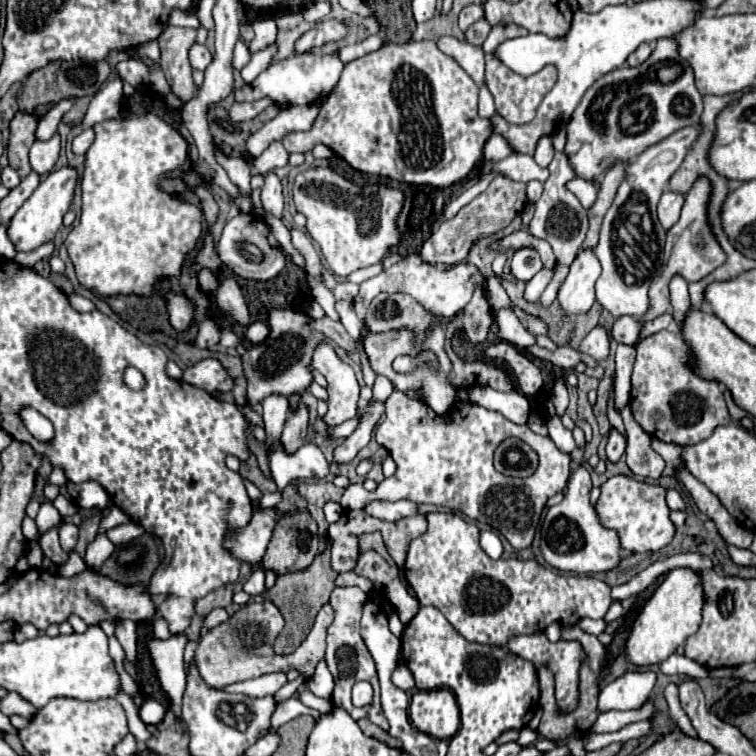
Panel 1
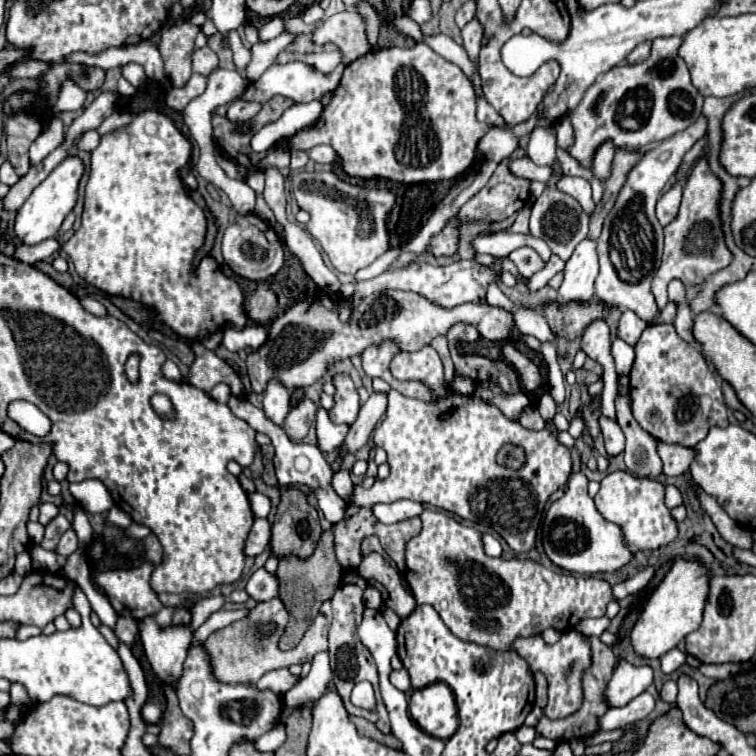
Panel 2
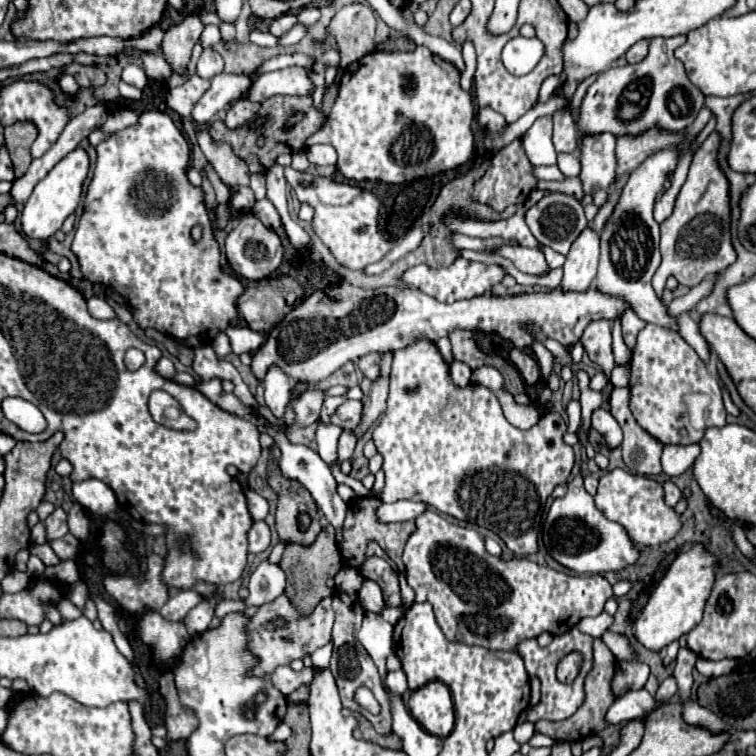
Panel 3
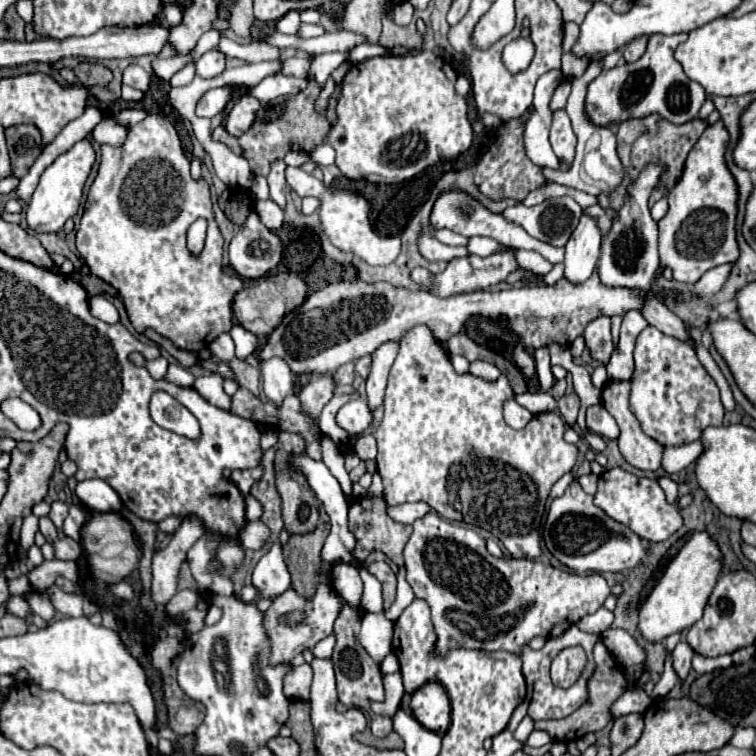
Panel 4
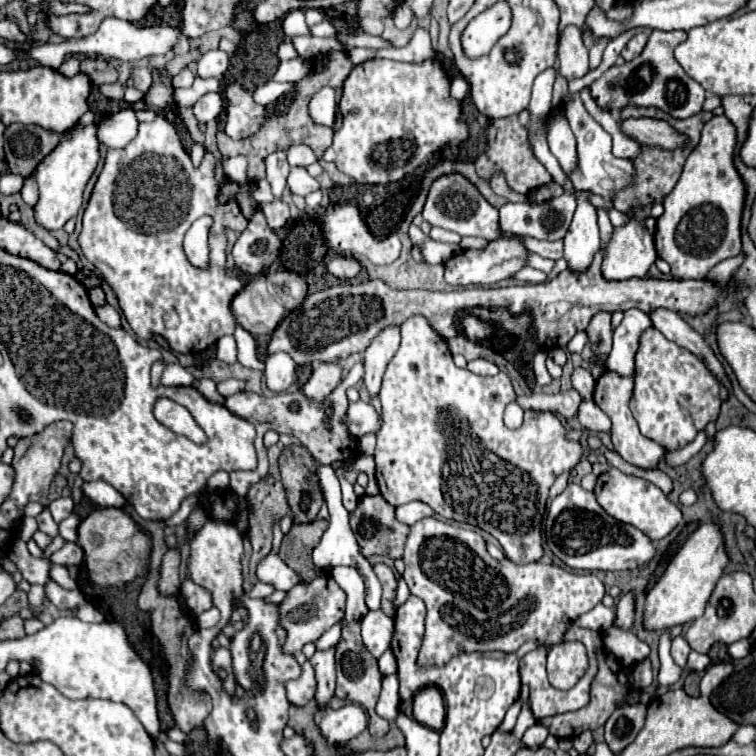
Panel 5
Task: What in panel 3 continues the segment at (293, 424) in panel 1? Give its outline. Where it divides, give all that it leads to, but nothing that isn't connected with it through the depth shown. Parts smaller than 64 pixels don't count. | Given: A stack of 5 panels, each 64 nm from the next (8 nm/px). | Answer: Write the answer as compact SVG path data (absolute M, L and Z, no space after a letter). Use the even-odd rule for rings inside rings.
M310 386L306 392L302 392L296 398L296 402L292 404L294 412L296 412L296 424L310 426L310 424L318 422L324 398L326 398L326 390L322 390L322 388Z

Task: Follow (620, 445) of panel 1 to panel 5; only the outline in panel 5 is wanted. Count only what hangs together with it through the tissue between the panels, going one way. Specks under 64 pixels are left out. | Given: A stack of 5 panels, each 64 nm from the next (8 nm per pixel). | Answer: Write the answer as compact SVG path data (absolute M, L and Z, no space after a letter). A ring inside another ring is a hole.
M582 400L576 412L578 422L594 432L610 432L610 418L592 402L592 400Z

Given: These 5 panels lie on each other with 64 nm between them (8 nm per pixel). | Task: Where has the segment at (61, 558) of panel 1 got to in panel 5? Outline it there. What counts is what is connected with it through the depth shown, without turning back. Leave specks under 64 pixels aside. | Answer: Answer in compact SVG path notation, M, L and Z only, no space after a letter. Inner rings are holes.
M66 496L66 498L56 498L56 500L52 500L52 502L48 504L48 508L50 508L50 512L52 512L54 520L56 520L56 522L60 522L62 518L68 518L68 516L72 514L74 502L72 502L72 498L70 498L70 496Z

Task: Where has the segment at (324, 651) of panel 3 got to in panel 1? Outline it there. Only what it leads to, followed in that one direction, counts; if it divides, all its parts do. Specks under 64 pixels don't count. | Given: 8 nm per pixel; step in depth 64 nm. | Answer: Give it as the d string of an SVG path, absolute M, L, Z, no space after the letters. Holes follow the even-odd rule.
M324 660L318 662L314 674L304 682L304 686L318 698L324 698L324 700L330 700L332 698L332 688L334 688L334 680L332 680L332 674L326 666Z

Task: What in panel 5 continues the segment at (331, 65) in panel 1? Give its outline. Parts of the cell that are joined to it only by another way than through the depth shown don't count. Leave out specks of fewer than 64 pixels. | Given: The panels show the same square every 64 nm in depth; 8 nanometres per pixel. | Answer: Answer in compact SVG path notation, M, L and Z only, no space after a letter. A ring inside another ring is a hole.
M266 82L264 86L254 90L254 102L260 106L268 106L274 100L278 100L282 94L292 90L294 84L278 84L278 82Z

